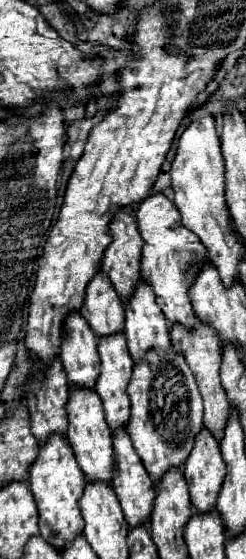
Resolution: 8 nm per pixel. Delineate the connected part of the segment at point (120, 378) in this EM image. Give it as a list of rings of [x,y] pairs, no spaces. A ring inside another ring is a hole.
[[[113,334],[107,338],[99,338],[99,356],[101,356],[101,376],[97,380],[95,392],[99,394],[103,408],[105,408],[105,420],[109,424],[111,430],[119,430],[121,426],[125,428],[129,424],[129,416],[131,416],[131,402],[127,396],[127,384],[131,380],[131,372],[133,372],[133,358],[129,358],[129,350],[127,350],[127,342],[123,334]]]

